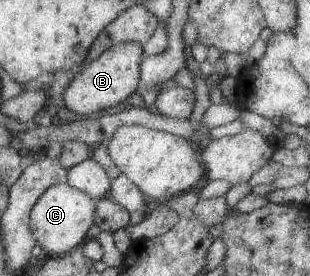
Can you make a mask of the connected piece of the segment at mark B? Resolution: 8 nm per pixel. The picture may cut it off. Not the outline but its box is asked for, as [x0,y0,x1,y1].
[62,41,142,115]

